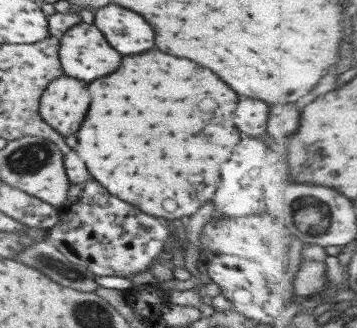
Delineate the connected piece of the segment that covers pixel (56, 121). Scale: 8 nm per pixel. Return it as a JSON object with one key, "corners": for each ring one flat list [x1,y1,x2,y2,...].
{"corners":[[56,78,47,85,38,111,40,117,61,134,71,136,79,130,89,108,87,84,75,78]]}

